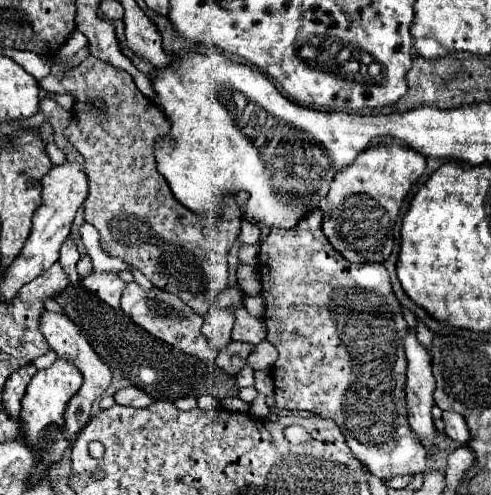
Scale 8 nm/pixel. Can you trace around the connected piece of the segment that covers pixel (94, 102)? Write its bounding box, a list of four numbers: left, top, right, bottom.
[38,56,240,316]

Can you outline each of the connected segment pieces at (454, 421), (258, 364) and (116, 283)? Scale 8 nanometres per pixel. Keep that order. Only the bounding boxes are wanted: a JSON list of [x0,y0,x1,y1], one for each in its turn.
[[442,412,470,446],[248,340,278,372],[80,270,126,310]]

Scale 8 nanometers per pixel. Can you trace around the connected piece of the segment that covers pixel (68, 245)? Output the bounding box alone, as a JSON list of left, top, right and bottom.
[58,240,80,284]

